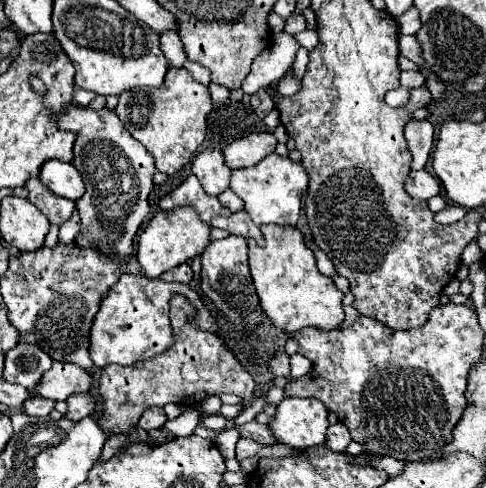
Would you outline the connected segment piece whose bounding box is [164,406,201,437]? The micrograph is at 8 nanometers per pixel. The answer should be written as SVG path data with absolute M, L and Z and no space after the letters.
M189 406L178 418L168 420L164 427L176 437L185 437L193 434L200 418L200 413Z

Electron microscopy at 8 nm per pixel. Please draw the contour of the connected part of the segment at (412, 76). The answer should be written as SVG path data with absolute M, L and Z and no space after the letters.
M416 70L416 72L402 72L402 74L400 74L400 84L402 84L402 88L406 88L406 90L424 86L424 74L422 74L420 70Z

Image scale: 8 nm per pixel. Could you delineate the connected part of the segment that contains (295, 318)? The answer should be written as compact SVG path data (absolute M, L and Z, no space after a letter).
M266 224L260 230L264 232L266 246L260 248L254 238L248 240L248 260L256 294L260 296L260 304L266 316L274 322L276 328L292 334L306 326L336 328L344 320L344 294L334 286L332 278L318 272L314 252L308 248L304 234L290 224Z

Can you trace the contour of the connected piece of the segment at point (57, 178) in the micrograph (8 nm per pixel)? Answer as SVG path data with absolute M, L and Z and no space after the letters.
M58 160L44 162L38 178L54 194L64 196L68 200L78 200L84 192L84 182L80 172L72 164L66 164L66 162L58 162Z

